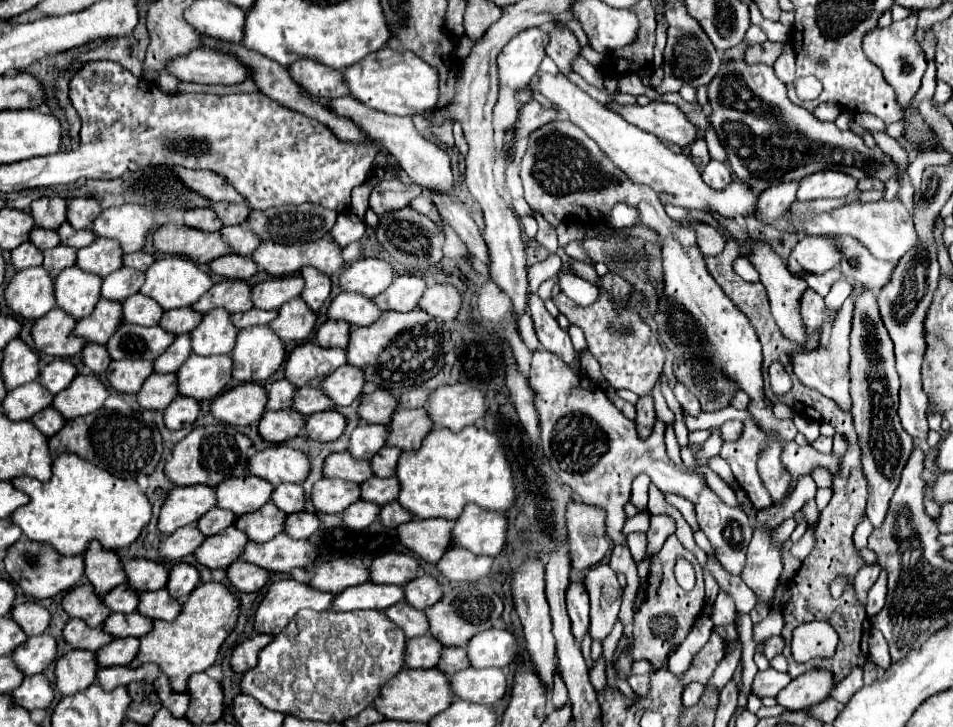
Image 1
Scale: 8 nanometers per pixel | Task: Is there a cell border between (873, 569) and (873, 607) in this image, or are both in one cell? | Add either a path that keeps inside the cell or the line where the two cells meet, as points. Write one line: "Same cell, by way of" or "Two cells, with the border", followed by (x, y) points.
Two cells, with the border (865, 606), (866, 600), (868, 600), (868, 592), (870, 591), (870, 588), (876, 583), (876, 580), (879, 578), (879, 575), (881, 574), (882, 570)

